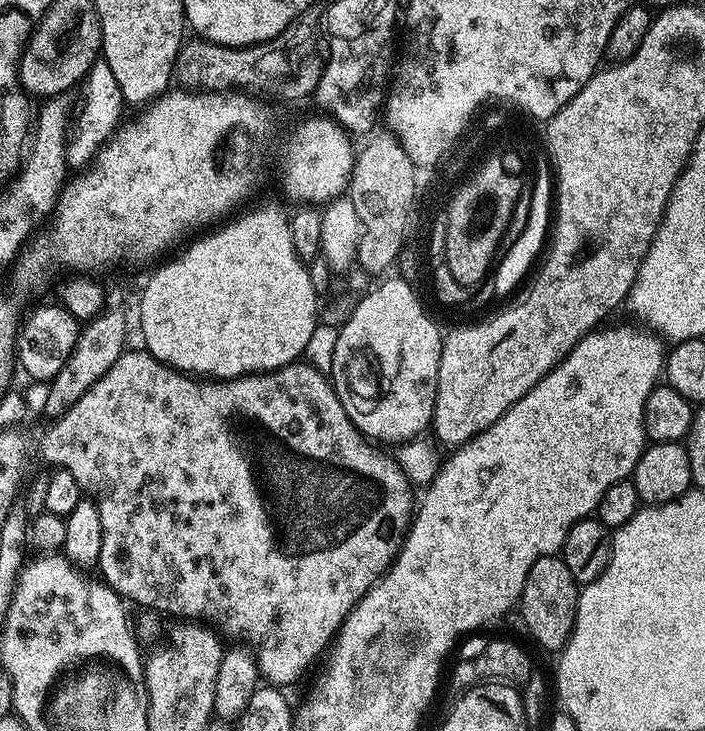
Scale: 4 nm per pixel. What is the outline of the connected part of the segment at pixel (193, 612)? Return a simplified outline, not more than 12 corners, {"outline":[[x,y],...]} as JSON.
{"outline":[[125,350],[44,456],[125,601],[325,655],[414,485],[312,364]]}

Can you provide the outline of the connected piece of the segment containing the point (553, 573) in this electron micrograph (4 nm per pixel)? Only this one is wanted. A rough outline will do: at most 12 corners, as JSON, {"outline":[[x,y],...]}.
{"outline":[[559,556],[530,566],[518,601],[528,632],[559,653],[580,588]]}

